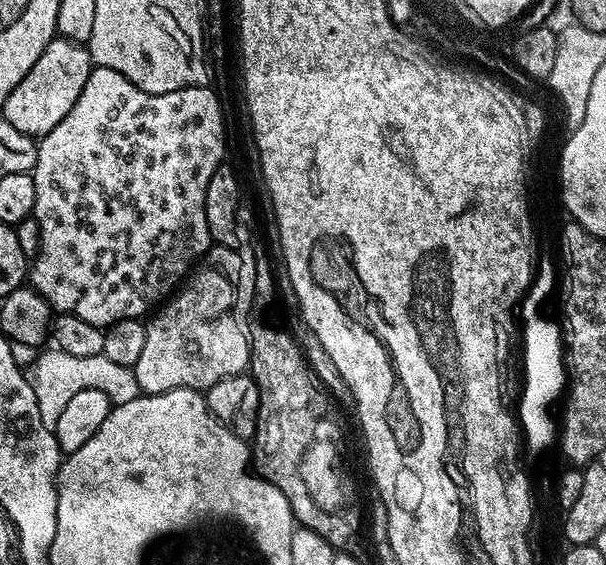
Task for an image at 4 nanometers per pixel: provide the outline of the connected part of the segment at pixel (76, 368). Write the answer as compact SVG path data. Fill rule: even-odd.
M58 348L50 350L40 352L26 372L38 404L39 417L47 430L53 431L58 422L58 411L64 409L68 400L78 391L101 390L112 406L131 403L132 399L141 395L133 368L122 367L103 355L76 358Z

